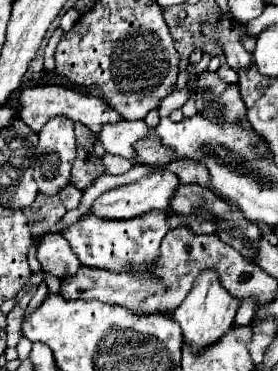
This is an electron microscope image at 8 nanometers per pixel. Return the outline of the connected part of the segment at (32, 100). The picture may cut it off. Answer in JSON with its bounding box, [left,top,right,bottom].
[19,86,123,136]

